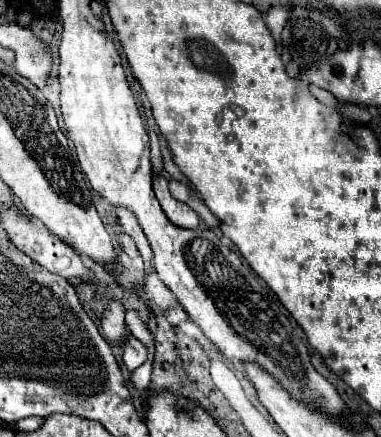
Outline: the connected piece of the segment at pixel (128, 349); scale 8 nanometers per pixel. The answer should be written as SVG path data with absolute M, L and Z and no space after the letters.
M128 333L124 339L124 365L126 365L126 369L134 371L144 361L146 361L146 347L134 335Z

